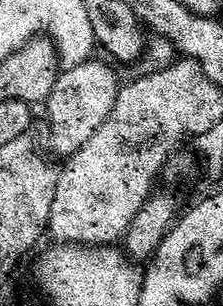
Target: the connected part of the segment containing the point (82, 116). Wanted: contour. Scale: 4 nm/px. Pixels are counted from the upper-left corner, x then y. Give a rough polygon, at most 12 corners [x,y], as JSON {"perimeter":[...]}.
{"perimeter":[[87,60],[63,69],[44,107],[54,146],[76,153],[104,124],[120,79]]}

